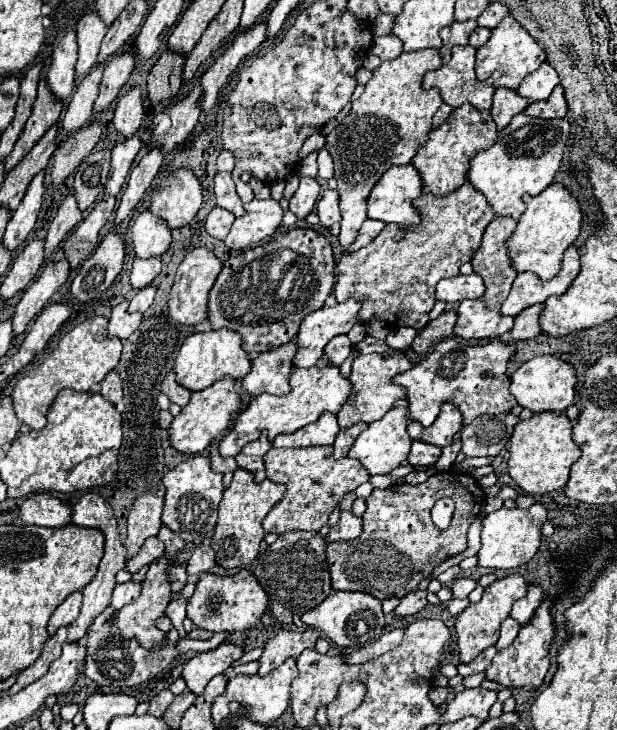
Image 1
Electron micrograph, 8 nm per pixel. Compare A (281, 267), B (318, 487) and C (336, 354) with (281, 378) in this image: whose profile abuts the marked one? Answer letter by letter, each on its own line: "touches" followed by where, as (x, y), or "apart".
A: touches (278, 346)
B: apart
C: apart

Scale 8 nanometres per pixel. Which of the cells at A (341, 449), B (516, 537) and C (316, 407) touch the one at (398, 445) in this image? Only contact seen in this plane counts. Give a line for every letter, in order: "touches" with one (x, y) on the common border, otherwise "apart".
A: touches (356, 438)
B: apart
C: apart

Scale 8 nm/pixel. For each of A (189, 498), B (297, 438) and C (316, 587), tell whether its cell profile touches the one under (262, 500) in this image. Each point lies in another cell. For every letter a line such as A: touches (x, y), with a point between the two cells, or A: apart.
A: touches (217, 511)
B: apart
C: touches (257, 556)

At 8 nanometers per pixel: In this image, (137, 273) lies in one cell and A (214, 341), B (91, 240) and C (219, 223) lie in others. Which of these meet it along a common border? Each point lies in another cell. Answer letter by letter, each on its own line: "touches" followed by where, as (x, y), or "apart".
A: apart
B: apart
C: apart

